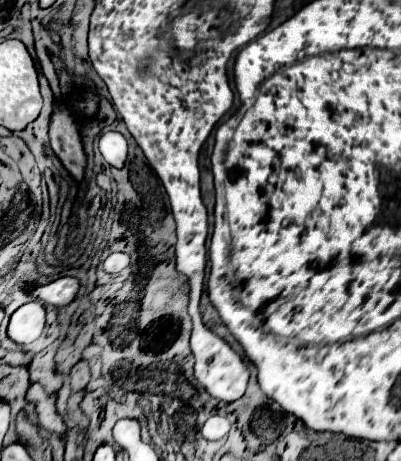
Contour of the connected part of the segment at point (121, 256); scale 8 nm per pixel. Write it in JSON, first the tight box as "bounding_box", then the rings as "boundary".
{"bounding_box":[103,253,129,273],"boundary":[[[111,253],[105,261],[103,261],[103,269],[107,273],[119,273],[121,269],[125,269],[129,265],[129,255],[127,253]]]}

